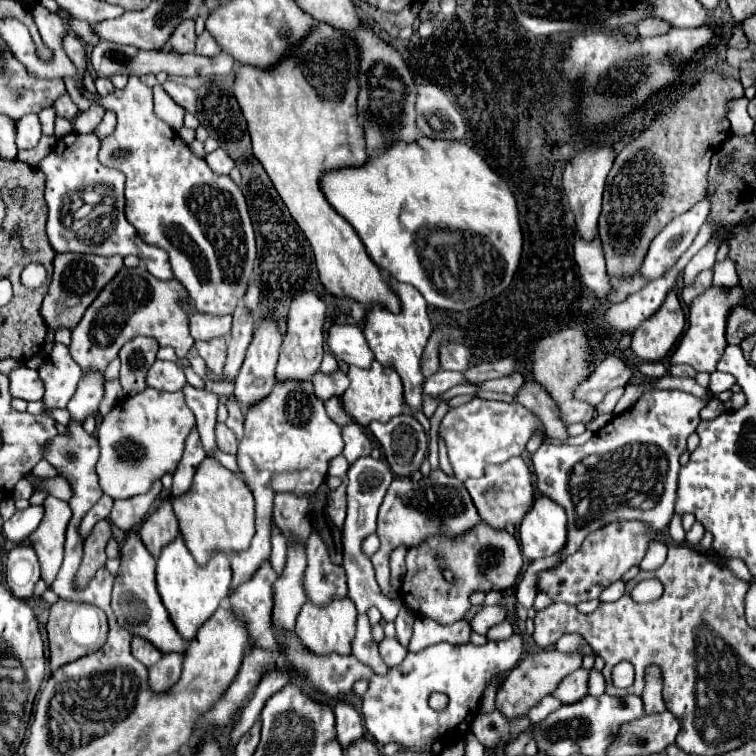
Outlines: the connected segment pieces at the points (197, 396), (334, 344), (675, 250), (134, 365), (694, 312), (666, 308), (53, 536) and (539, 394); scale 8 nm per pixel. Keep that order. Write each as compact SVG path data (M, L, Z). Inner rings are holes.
M186 385L182 389L186 405L192 409L192 413L196 415L196 425L198 425L198 433L200 433L200 441L206 449L206 453L210 455L212 449L216 449L216 441L214 441L214 425L216 425L216 407L218 407L218 395L210 393L210 391L202 391L196 389L192 385Z
M332 325L328 329L328 349L338 361L360 369L368 369L374 359L358 325Z
M704 199L696 203L688 213L672 219L660 231L660 235L652 241L650 251L640 267L640 275L646 281L660 279L662 275L666 275L666 271L670 271L670 267L674 267L674 261L678 261L686 247L690 247L694 235L698 233L698 227L702 227L702 223L706 221L708 209L710 203Z
M134 337L130 343L126 343L120 349L120 385L124 389L124 395L136 395L146 389L146 371L156 359L158 341L150 337Z
M740 287L736 289L706 289L692 305L690 305L690 315L688 315L688 331L682 335L676 351L670 355L670 365L692 365L696 371L706 371L706 373L712 373L710 375L710 385L708 389L714 393L714 395L720 395L722 391L728 391L736 379L728 373L720 373L716 371L716 363L718 359L722 357L724 353L724 347L726 347L726 339L724 339L724 327L726 327L726 317L728 317L728 311L736 305L742 305L742 303L750 303L754 299L754 295L746 295Z
M670 291L660 309L632 333L630 349L642 361L660 361L680 337L684 325L686 319L680 301L676 293Z
M48 495L44 499L44 519L30 535L30 545L34 547L40 567L42 579L50 585L62 565L64 557L64 531L70 521L70 507L66 501Z
M526 381L516 397L518 403L522 403L528 411L532 411L534 415L538 415L538 419L544 425L544 433L546 437L552 439L560 439L560 441L568 441L568 425L562 423L562 413L556 411L556 403L554 399L550 399L550 395L546 395L546 391L536 383L536 381Z

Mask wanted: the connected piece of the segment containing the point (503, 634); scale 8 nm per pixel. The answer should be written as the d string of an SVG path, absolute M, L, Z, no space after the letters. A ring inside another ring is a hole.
M502 623L502 625L496 625L494 629L490 629L488 633L486 633L486 637L492 641L492 639L508 639L510 635L514 633L514 629L512 629L512 623Z

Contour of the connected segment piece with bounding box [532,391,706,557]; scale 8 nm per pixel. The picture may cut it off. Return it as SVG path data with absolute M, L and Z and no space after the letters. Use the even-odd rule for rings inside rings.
M646 391L630 409L616 415L600 431L596 431L588 443L576 447L576 445L552 445L544 441L540 445L540 449L532 455L536 489L538 493L548 495L558 505L562 505L568 513L570 531L562 557L578 551L586 535L614 521L638 519L650 525L654 531L662 531L664 527L668 527L674 515L680 455L686 451L688 435L700 423L698 413L704 405L706 405L704 399L698 399L684 391Z

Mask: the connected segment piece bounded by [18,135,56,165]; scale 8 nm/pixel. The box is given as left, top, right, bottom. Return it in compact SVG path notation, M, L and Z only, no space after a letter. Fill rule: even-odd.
M42 135L42 139L40 139L40 143L32 149L32 151L22 151L20 155L18 155L18 159L24 159L26 163L30 163L30 165L34 165L38 159L42 159L42 157L46 157L50 151L52 151L52 147L54 147L54 143L56 143L56 137L48 137L48 135ZM28 153L32 153L30 157L26 157Z

